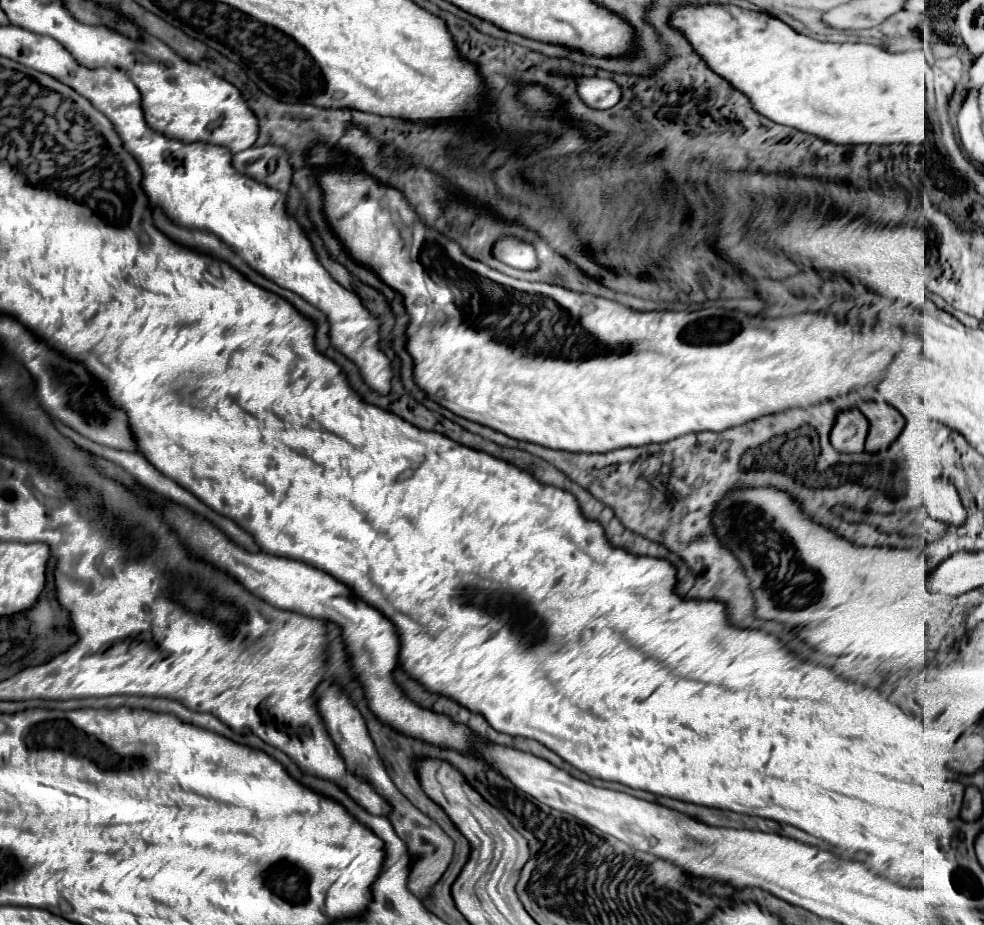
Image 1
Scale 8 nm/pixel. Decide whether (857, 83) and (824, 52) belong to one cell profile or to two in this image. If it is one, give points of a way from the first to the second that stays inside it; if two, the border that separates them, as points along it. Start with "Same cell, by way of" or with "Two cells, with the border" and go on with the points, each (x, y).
Same cell, by way of (850, 70)

